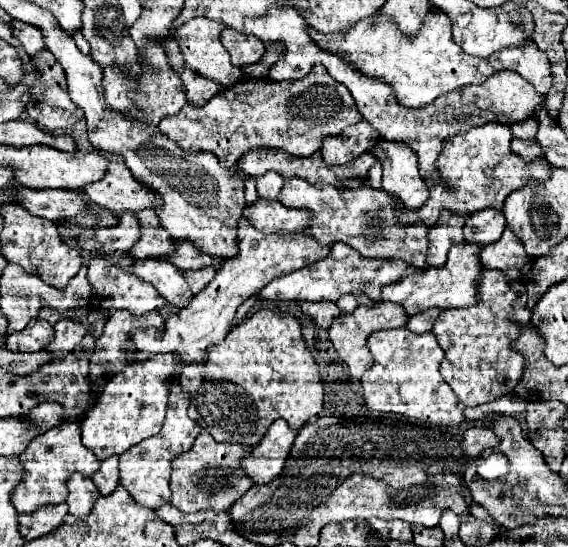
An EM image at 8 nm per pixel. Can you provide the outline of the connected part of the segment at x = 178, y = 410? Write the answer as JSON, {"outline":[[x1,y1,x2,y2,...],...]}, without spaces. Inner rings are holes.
{"outline":[[170,389,170,395,168,395,168,411,166,411,166,419,164,419,164,425,160,429,158,435,138,443,136,447,128,449,124,455,120,455,120,485,124,489,128,489,128,493,136,499,136,503,140,503,142,507,148,507,148,509,158,509,162,505,166,505,170,501,170,489,168,489,168,483,170,483,170,461,188,451,188,447,192,447,196,435,200,433,200,427,188,417,188,409,186,407,174,407,172,405,186,405,186,401,170,401,172,399,172,391,176,389]]}

